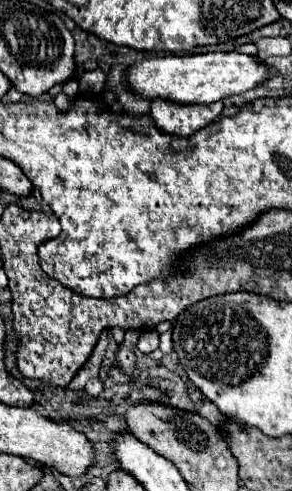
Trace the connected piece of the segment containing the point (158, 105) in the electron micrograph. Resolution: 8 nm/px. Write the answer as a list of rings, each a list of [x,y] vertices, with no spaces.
[[[154,101],[150,117],[156,121],[156,127],[168,135],[190,137],[198,129],[210,125],[220,117],[224,103],[216,101],[204,109],[204,105],[168,105],[168,101]]]

